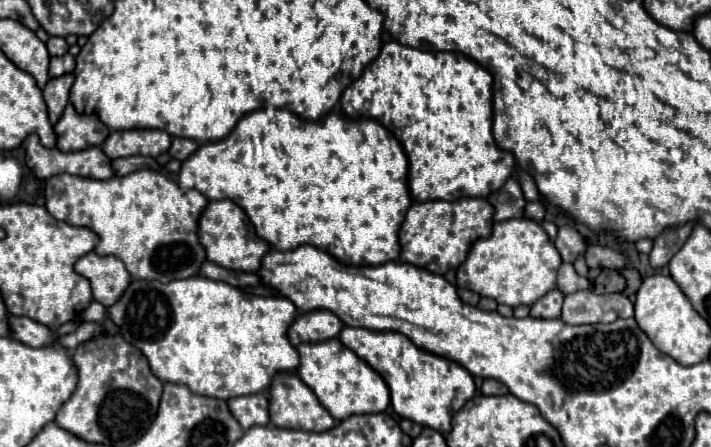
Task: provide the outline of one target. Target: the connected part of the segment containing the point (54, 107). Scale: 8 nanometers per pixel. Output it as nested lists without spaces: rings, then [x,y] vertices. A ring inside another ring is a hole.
[[[62,75],[56,79],[50,79],[48,85],[44,87],[44,101],[48,105],[48,117],[50,123],[56,125],[58,119],[62,117],[66,105],[68,105],[68,95],[74,83],[74,75]]]

